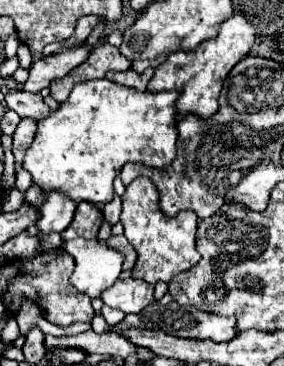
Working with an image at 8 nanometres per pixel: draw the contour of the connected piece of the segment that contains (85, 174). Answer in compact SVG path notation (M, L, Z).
M89 80L73 86L67 102L53 110L47 118L37 122L37 132L21 162L23 170L31 174L33 184L45 192L63 192L75 202L105 204L113 200L113 178L125 162L143 162L145 166L161 168L175 158L175 98L177 92L137 92L109 80Z

